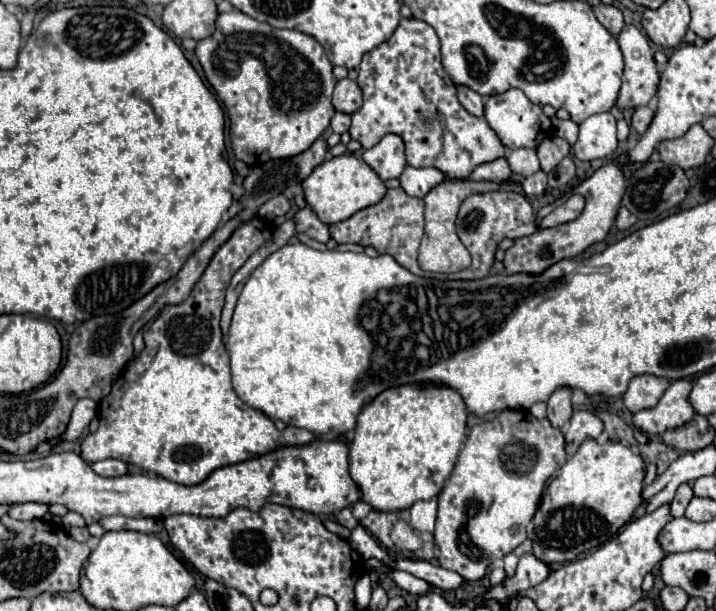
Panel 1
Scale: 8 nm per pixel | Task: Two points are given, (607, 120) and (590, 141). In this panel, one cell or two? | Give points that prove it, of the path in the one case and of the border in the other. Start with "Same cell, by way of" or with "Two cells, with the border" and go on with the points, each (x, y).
Same cell, by way of (591, 127)

